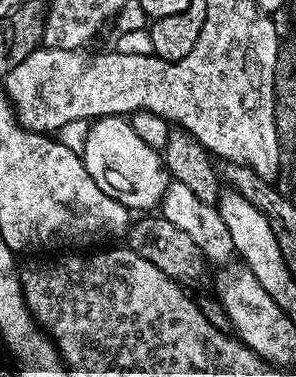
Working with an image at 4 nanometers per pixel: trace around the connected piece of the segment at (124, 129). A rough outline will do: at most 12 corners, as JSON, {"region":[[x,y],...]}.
{"region":[[121,115],[90,124],[95,187],[156,210],[171,184],[162,154]]}

